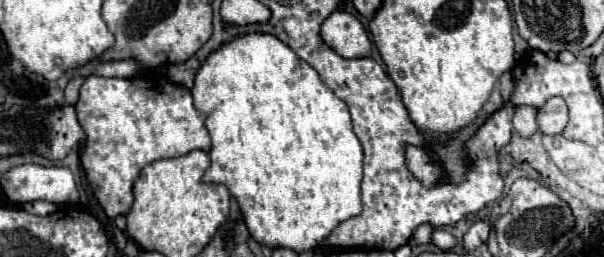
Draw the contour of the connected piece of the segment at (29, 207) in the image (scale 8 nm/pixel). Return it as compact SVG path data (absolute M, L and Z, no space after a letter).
M35 201L31 203L26 203L21 206L23 210L26 212L30 212L31 214L36 214L39 216L46 216L48 214L52 214L58 210L58 206L47 201Z

